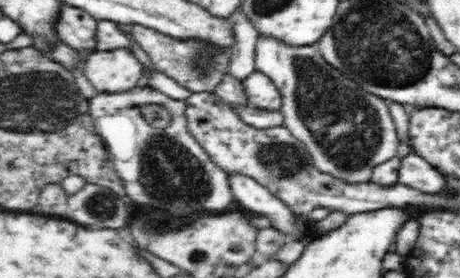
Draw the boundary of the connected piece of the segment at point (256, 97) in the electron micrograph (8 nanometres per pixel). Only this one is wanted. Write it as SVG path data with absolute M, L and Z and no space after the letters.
M261 71L250 73L243 81L243 88L250 105L266 111L281 109L282 99L278 88L271 78Z

